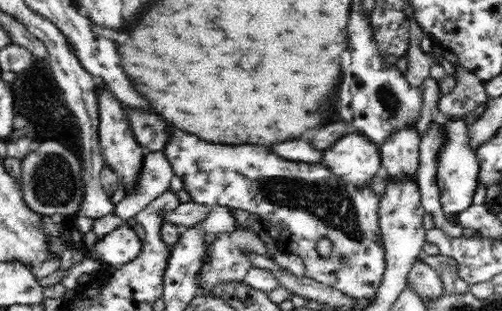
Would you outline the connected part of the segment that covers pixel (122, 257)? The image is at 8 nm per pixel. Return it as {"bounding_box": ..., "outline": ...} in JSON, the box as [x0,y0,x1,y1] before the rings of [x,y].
{"bounding_box":[94,224,144,268],"outline":[[[123,224],[112,233],[104,235],[94,243],[94,250],[104,260],[105,267],[115,268],[134,261],[142,255],[144,241],[141,241],[134,229],[128,224]]]}

